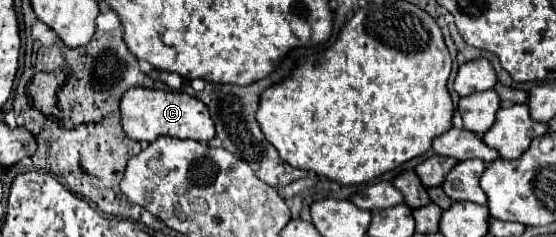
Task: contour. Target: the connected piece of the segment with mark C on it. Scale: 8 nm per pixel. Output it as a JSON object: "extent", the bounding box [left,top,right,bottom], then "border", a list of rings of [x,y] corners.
{"extent":[119,86,215,142],"border":[[[135,86],[121,96],[119,112],[121,112],[123,132],[137,142],[153,142],[161,134],[173,138],[191,138],[197,142],[209,142],[211,136],[215,134],[215,126],[207,112],[207,106],[185,92],[163,92],[163,90]]]}

